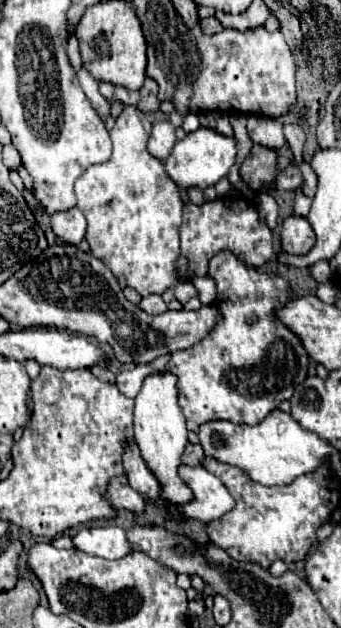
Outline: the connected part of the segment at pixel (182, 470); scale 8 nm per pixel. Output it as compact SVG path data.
M180 465L178 475L194 493L192 503L176 507L178 513L206 523L220 519L224 513L228 513L234 507L234 497L228 493L222 481L216 475L208 473L204 467Z

